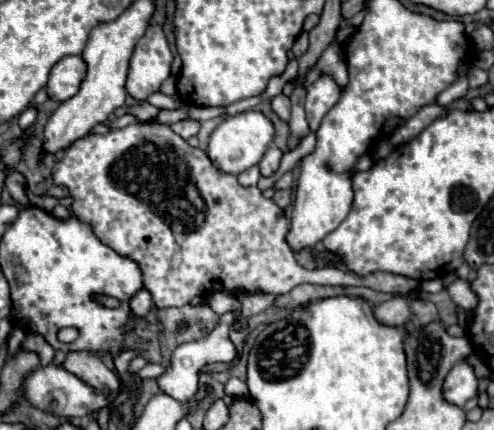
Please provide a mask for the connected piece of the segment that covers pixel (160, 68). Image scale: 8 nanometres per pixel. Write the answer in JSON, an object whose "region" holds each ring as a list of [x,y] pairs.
{"region":[[[150,24],[130,58],[126,92],[138,102],[144,102],[150,94],[160,92],[162,82],[170,76],[172,60],[174,54],[164,28],[160,24]]]}

